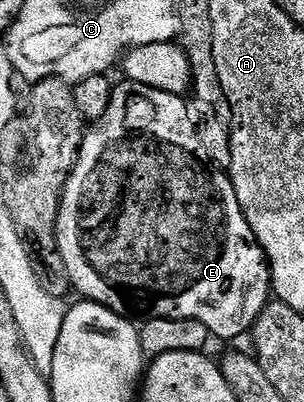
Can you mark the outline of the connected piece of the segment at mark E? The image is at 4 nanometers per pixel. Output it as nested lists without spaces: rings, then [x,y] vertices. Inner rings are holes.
[[[118,83],[111,93],[107,111],[87,130],[82,140],[78,160],[68,177],[58,210],[58,252],[68,269],[71,288],[75,292],[79,291],[83,300],[104,305],[112,313],[131,321],[198,319],[210,330],[215,340],[238,339],[245,331],[247,334],[272,299],[270,264],[240,209],[240,201],[230,183],[229,174],[217,175],[213,170],[217,171],[206,154],[206,148],[201,145],[198,128],[189,116],[187,100],[183,96],[164,93],[160,89],[148,89],[148,85],[139,83]]]

